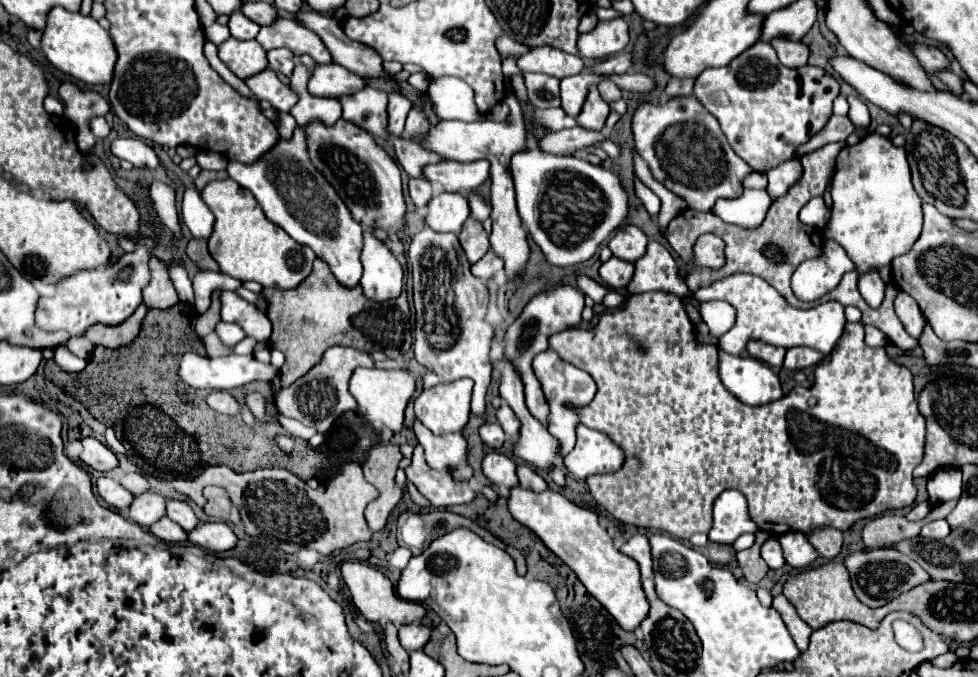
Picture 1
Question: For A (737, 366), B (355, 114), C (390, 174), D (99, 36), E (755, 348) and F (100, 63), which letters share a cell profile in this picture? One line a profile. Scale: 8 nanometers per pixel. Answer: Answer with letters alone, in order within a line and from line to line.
A
B
C
D F
E

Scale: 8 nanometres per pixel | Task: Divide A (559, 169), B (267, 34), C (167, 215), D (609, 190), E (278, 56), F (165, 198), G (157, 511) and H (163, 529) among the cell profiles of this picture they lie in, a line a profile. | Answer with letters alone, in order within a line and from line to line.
A D
B
C F
E
G
H

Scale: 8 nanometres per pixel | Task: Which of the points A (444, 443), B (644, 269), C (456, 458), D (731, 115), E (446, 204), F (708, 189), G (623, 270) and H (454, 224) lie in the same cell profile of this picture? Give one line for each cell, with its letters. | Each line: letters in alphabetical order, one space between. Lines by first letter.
A C
B
D
E H
F
G

